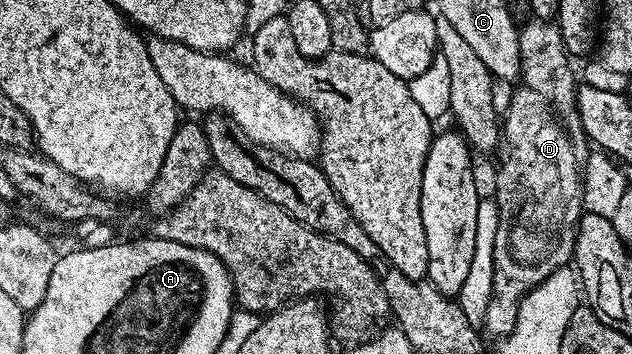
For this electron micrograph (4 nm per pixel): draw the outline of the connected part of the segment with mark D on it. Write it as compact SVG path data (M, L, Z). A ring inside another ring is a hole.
M533 19L532 24L523 25L520 31L521 44L521 72L520 81L515 85L516 93L512 96L512 101L508 104L508 113L502 116L502 152L504 148L504 157L500 160L500 173L496 176L496 193L494 199L496 201L496 209L498 210L498 234L494 234L494 254L492 255L492 300L486 306L486 314L482 321L482 328L485 333L496 336L495 338L503 338L512 333L518 318L518 310L520 309L520 301L539 286L542 282L546 282L546 278L550 278L550 274L554 274L560 268L569 267L573 263L576 255L576 230L580 227L580 217L584 215L584 176L585 168L590 157L590 141L588 135L584 132L582 126L582 118L578 114L578 106L576 105L576 90L578 87L578 76L572 73L570 57L568 51L564 48L564 39L560 33L559 23L549 22L547 20Z

